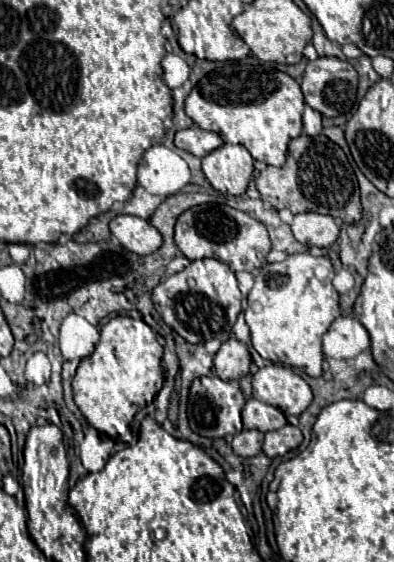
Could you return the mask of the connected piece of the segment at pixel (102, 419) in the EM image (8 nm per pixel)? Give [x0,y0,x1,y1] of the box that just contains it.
[72,317,164,441]

